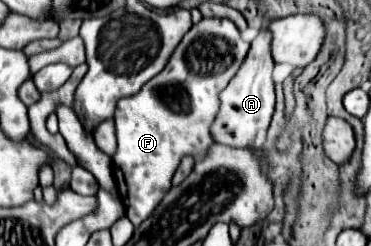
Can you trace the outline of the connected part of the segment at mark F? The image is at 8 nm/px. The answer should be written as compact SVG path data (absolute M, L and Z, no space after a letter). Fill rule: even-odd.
M201 18L183 36L167 66L143 84L137 94L117 102L113 116L117 134L113 178L133 226L139 226L157 208L171 188L171 178L181 158L185 154L201 158L205 148L213 144L209 124L219 108L217 96L241 66L247 50L249 42L241 38L229 18Z

